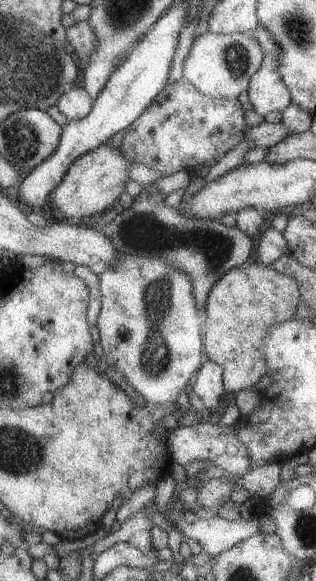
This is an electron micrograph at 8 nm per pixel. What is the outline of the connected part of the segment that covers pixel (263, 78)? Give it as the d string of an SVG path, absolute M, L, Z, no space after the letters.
M262 23L252 35L260 41L266 59L262 67L255 73L250 83L248 96L254 111L262 116L272 111L282 112L292 103L292 94L288 84L282 79L278 63L282 49L272 37L272 32Z

